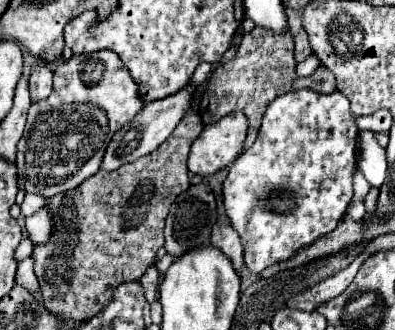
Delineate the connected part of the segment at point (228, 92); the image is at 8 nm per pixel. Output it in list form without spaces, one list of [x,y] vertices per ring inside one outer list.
[[[254,27],[250,33],[244,35],[242,45],[236,49],[236,55],[226,65],[216,67],[210,73],[210,83],[204,85],[202,99],[200,99],[200,117],[204,123],[210,123],[210,117],[224,117],[232,111],[242,111],[248,117],[248,137],[244,149],[248,149],[254,143],[254,137],[258,137],[258,129],[262,125],[262,113],[266,111],[266,105],[274,101],[274,97],[288,93],[290,89],[314,89],[322,95],[334,93],[336,83],[334,75],[322,67],[316,69],[310,77],[298,77],[296,75],[296,63],[294,63],[294,39],[290,33],[274,35],[268,33],[262,27]]]

